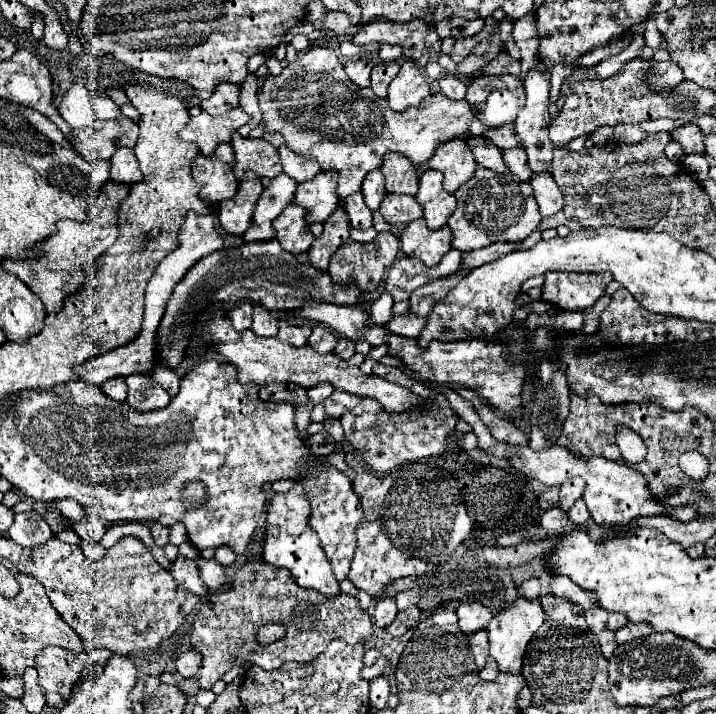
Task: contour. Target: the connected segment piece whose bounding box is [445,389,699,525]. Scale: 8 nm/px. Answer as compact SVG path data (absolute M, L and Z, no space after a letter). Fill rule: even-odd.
M447 389L445 395L447 395L451 407L457 411L457 415L461 419L465 419L473 427L473 433L479 437L479 447L483 451L489 451L489 453L497 455L497 457L505 457L517 471L525 473L529 479L537 479L543 485L563 485L571 477L581 477L585 481L583 501L589 507L591 517L593 517L593 521L597 525L627 525L627 523L631 523L637 517L653 517L653 515L669 515L669 517L673 517L673 519L677 519L681 523L689 523L689 521L699 517L695 505L665 507L663 503L659 503L655 499L655 495L651 493L647 479L639 471L635 471L635 469L631 469L627 465L621 465L621 463L615 463L615 461L607 461L603 457L577 457L569 449L559 447L559 445L553 445L553 447L541 449L541 451L533 451L529 447L503 445L501 441L497 441L489 433L485 423L481 423L479 415L475 413L473 405L467 399L463 399L461 395L457 395L451 389Z

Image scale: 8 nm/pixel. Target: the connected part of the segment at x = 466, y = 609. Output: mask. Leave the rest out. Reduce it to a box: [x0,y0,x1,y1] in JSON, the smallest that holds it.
[457,601,493,635]

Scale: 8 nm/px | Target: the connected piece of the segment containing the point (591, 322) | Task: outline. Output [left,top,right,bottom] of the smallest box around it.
[583,295,609,335]

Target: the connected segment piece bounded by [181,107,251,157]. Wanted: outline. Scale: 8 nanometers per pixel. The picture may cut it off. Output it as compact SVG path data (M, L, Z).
M231 109L225 115L211 117L209 113L199 113L191 117L187 127L181 131L181 139L199 145L205 157L211 157L221 143L231 143L231 135L249 123L249 115L243 109Z

